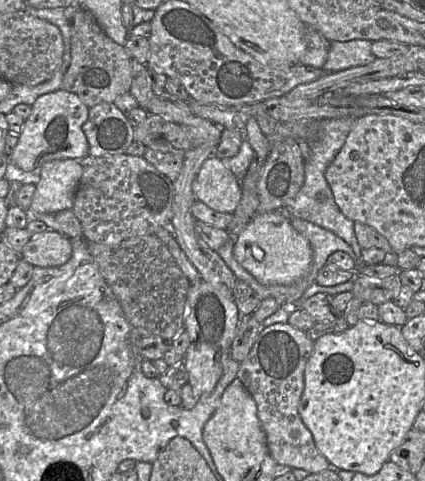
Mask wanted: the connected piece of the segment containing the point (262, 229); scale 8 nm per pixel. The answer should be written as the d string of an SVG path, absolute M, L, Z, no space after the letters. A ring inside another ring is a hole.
M274 211L254 215L239 233L233 256L260 284L288 285L307 274L313 251L308 240L294 229L290 217L283 211Z

